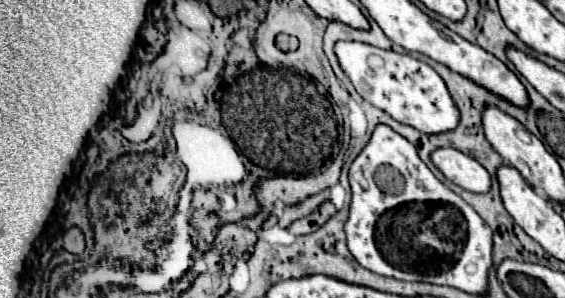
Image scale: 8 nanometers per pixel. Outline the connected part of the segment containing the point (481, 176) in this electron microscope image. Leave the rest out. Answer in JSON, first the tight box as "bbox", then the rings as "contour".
{"bbox":[431,147,491,193],"contour":[[[453,147],[435,149],[431,153],[431,161],[449,181],[467,191],[483,193],[491,187],[491,175],[485,171],[485,167]]]}

